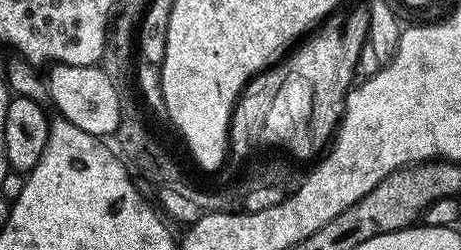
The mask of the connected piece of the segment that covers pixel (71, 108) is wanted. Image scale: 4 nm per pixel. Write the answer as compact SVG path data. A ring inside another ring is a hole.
M56 63L53 64L49 68L50 76L45 76L44 83L45 86L48 88L48 95L50 91L50 99L54 102L54 107L59 116L61 118L67 119L68 121L72 121L72 125L76 125L76 129L84 129L84 133L88 133L89 135L96 135L99 137L105 137L107 135L111 135L112 132L122 124L122 113L121 113L121 99L118 96L117 89L115 83L112 81L112 77L108 77L108 73L104 73L102 71L101 66L95 65L93 67L89 67L88 65L64 65L63 63Z

